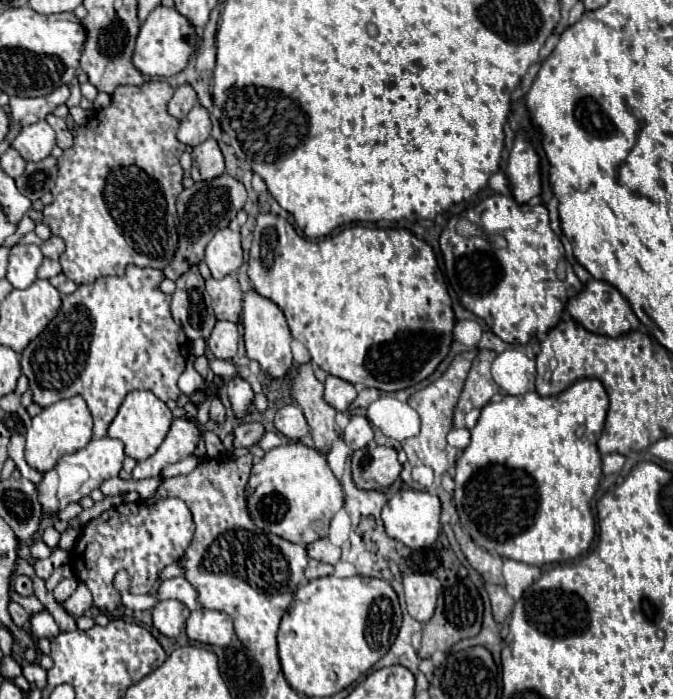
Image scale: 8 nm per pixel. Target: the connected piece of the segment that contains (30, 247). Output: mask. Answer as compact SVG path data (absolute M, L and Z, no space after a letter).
M15 244L9 254L7 280L13 288L25 290L37 280L37 268L43 262L43 254L35 244Z

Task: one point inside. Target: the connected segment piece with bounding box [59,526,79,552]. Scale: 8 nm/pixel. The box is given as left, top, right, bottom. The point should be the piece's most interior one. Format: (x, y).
(69, 536)

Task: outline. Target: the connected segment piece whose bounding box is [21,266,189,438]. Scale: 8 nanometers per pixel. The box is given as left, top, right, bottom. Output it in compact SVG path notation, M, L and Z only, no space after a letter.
M129 266L123 278L105 276L99 278L93 288L91 284L83 284L73 294L63 296L59 314L21 352L21 372L29 378L33 402L47 408L59 400L73 398L75 394L83 396L93 416L93 436L103 438L107 436L107 428L113 422L121 402L131 390L149 390L165 402L177 400L181 394L177 388L177 378L185 370L189 340L169 312L171 296L159 290L163 278L165 276L161 270Z

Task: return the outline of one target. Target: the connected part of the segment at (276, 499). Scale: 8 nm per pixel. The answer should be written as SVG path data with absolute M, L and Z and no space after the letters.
M289 442L271 448L259 462L253 464L247 486L247 508L257 528L277 534L295 544L309 544L317 538L327 536L331 518L343 508L343 488L335 474L329 470L327 460L321 452L317 452L315 448L307 448L301 442Z

